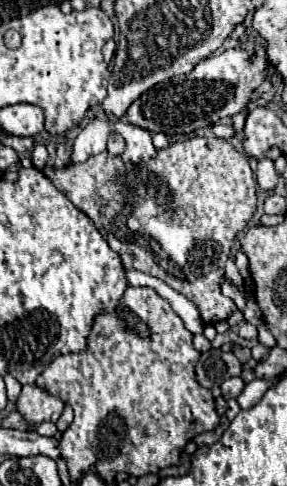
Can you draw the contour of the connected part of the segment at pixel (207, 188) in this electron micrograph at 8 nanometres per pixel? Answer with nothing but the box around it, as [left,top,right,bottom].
[43,137,257,325]

